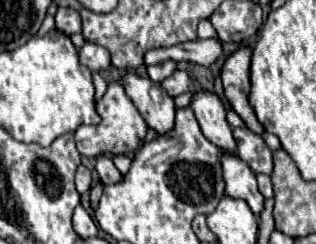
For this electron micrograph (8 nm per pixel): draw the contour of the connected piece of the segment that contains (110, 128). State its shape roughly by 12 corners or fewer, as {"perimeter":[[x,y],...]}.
{"perimeter":[[120,82],[98,106],[102,122],[76,130],[78,152],[132,156],[148,132]]}

